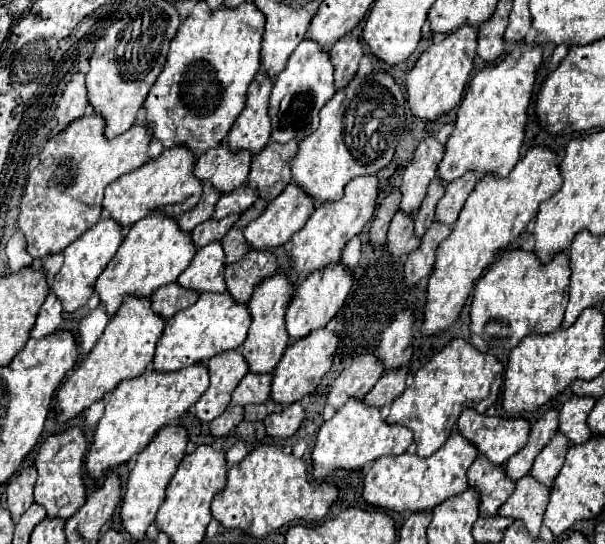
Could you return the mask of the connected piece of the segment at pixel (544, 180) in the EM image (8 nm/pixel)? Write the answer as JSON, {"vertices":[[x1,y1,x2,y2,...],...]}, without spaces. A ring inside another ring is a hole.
{"vertices":[[541,145,531,147,507,177,487,173,477,181,453,225,453,233,437,249,437,261,427,285,427,303,423,311,425,323,421,331,425,335,435,335,447,329,459,317,475,281,483,275,491,261,495,261,497,255,519,237,527,223,537,215,539,203,549,199,559,187,561,167,557,163,557,153]]}

